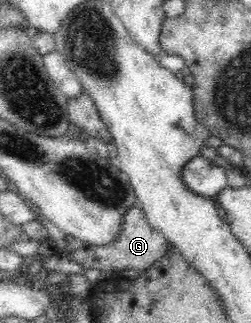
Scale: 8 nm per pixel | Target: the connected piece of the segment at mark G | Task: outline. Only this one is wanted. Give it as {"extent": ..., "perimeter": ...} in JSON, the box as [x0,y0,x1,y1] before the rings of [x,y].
{"extent":[63,206,169,274],"perimeter":[[[133,206],[127,209],[125,215],[123,215],[122,227],[118,237],[108,245],[91,244],[87,246],[87,243],[67,235],[65,235],[64,240],[63,256],[77,262],[83,268],[83,271],[93,269],[107,274],[125,269],[139,271],[148,269],[159,260],[159,257],[166,253],[169,246],[163,233],[160,233],[157,229],[152,229],[146,221],[141,206]]]}

